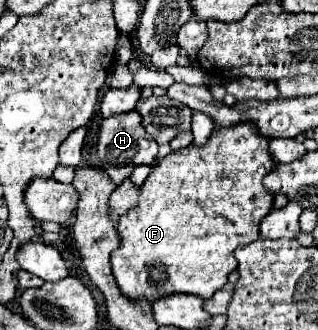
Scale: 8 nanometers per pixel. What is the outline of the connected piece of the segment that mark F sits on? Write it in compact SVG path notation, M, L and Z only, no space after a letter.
M249 124L237 128L219 128L209 138L209 144L169 152L141 186L137 208L119 218L117 230L121 234L119 248L111 254L113 276L119 290L129 300L155 302L171 294L197 294L209 298L217 288L227 284L227 276L237 268L233 250L247 246L259 238L259 222L269 214L273 196L263 188L263 176L273 168L269 156L269 138L261 136Z

